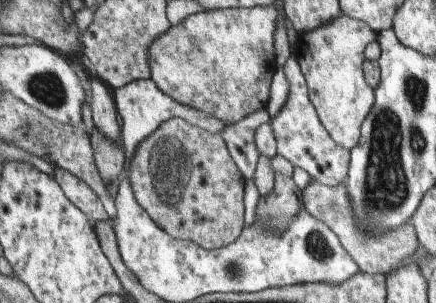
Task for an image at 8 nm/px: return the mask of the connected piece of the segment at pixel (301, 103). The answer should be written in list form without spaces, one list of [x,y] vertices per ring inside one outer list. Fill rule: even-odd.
[[[293,53],[285,60],[281,69],[283,69],[283,75],[285,75],[287,85],[289,85],[287,101],[279,109],[279,113],[275,117],[269,116],[267,121],[275,140],[276,154],[284,157],[292,166],[303,169],[311,179],[327,187],[343,184],[345,177],[347,177],[349,151],[337,145],[325,132],[325,128],[321,125],[317,113],[311,105],[311,100],[307,97],[305,79],[301,75],[301,70]]]

